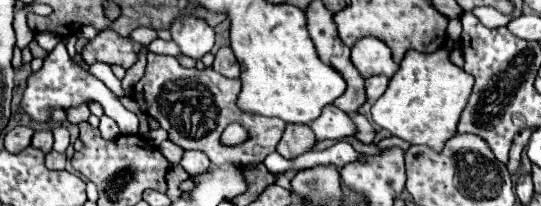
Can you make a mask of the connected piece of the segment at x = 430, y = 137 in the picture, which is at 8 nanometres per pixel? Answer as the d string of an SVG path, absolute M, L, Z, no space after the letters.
M436 50L432 54L408 52L398 72L390 78L386 92L372 106L372 120L410 144L426 144L432 150L440 150L456 134L456 124L472 84L472 76L448 60L448 50Z

